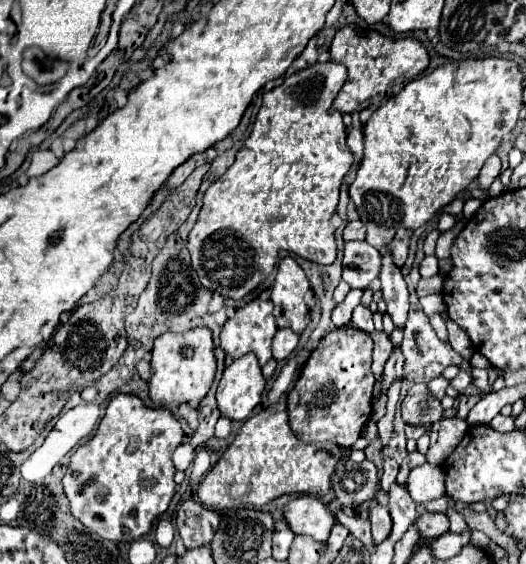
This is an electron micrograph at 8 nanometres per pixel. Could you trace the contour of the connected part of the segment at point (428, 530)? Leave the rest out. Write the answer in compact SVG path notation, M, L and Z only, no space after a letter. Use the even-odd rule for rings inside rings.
M425 512L423 516L417 518L417 526L419 526L423 540L435 540L449 530L449 518L439 512L435 512L435 514Z

